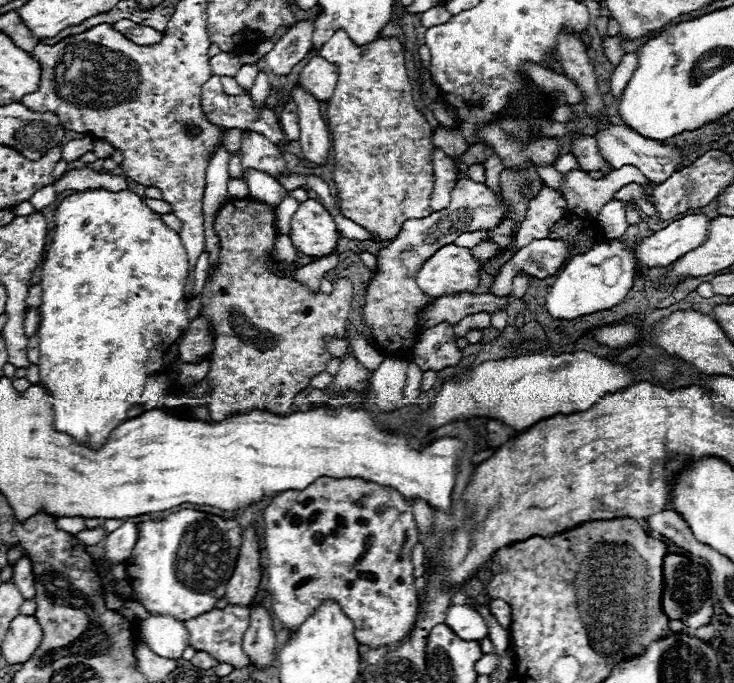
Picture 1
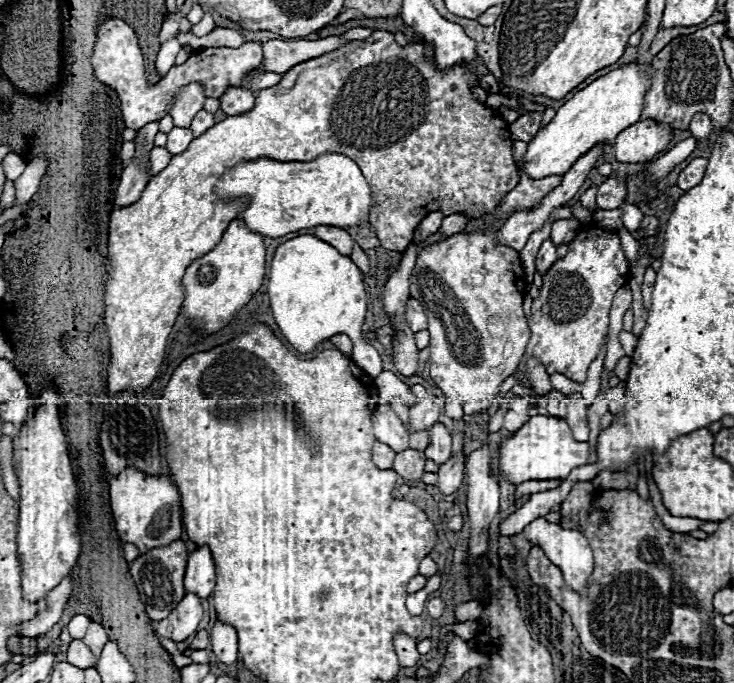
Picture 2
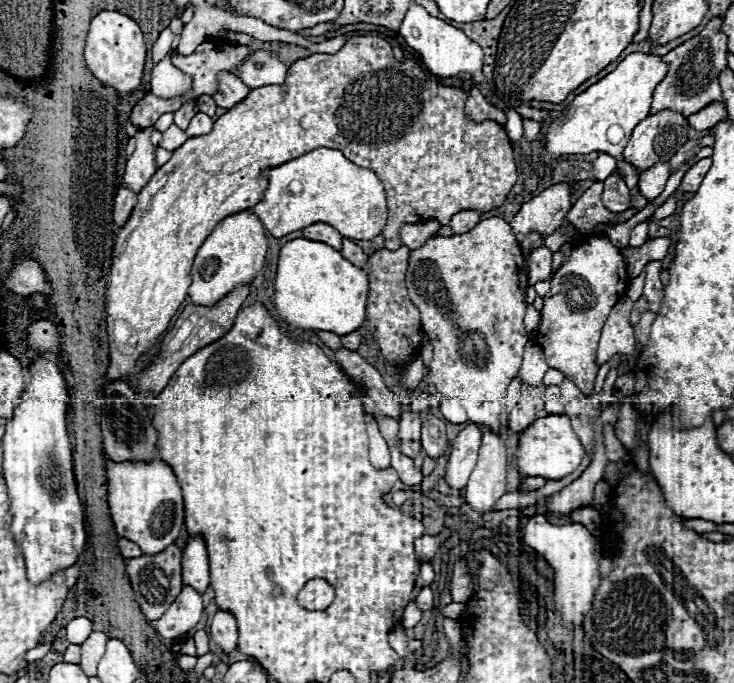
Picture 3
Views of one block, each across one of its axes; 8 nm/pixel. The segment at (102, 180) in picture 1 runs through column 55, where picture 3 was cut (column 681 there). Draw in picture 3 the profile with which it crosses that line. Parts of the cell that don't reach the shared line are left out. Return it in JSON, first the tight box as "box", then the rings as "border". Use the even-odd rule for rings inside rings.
{"box":[680,158,712,192],"border":[[[702,158],[700,162],[696,162],[696,164],[686,172],[680,188],[682,188],[684,192],[696,192],[696,190],[700,188],[700,184],[702,184],[706,172],[710,170],[710,166],[712,166],[712,158]]]}

